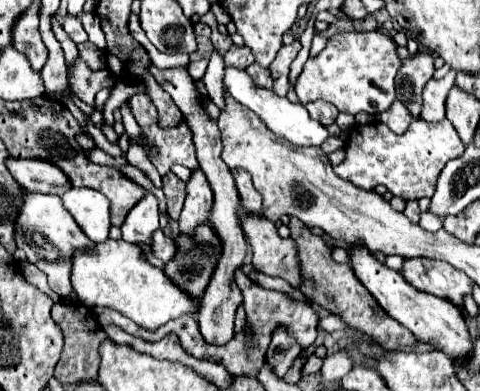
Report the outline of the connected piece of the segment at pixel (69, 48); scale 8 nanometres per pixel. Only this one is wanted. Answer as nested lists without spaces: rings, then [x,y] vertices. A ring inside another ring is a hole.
[[[56,17],[52,19],[52,27],[54,27],[54,33],[56,33],[58,43],[60,43],[60,45],[62,45],[62,49],[64,49],[66,67],[70,67],[70,63],[72,63],[72,61],[76,61],[76,57],[78,57],[78,53],[76,53],[76,43],[66,35],[66,31],[60,27],[60,23],[58,23],[58,19],[56,19]]]

